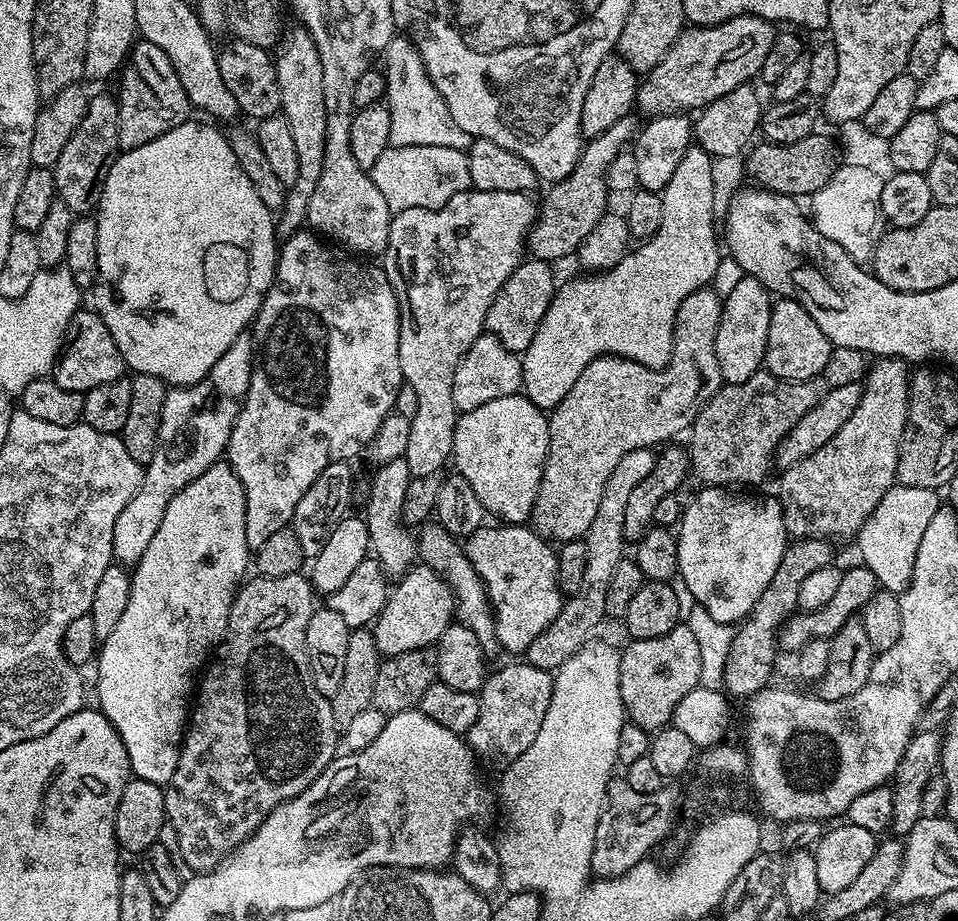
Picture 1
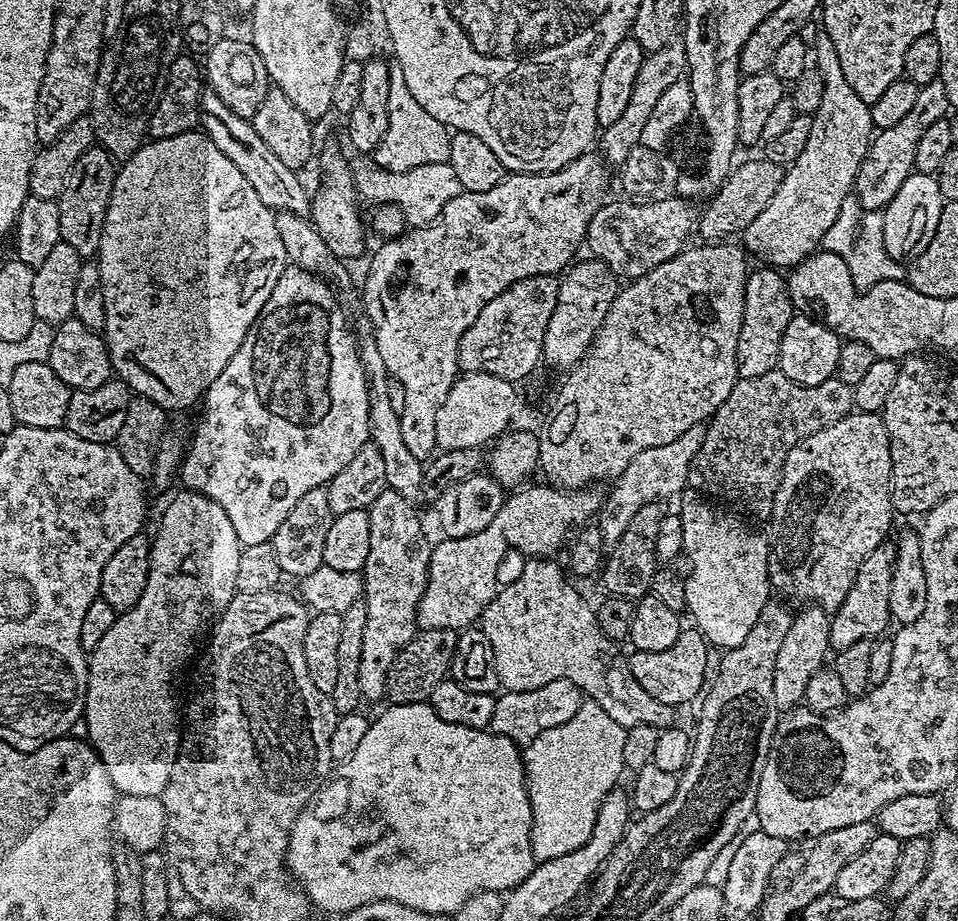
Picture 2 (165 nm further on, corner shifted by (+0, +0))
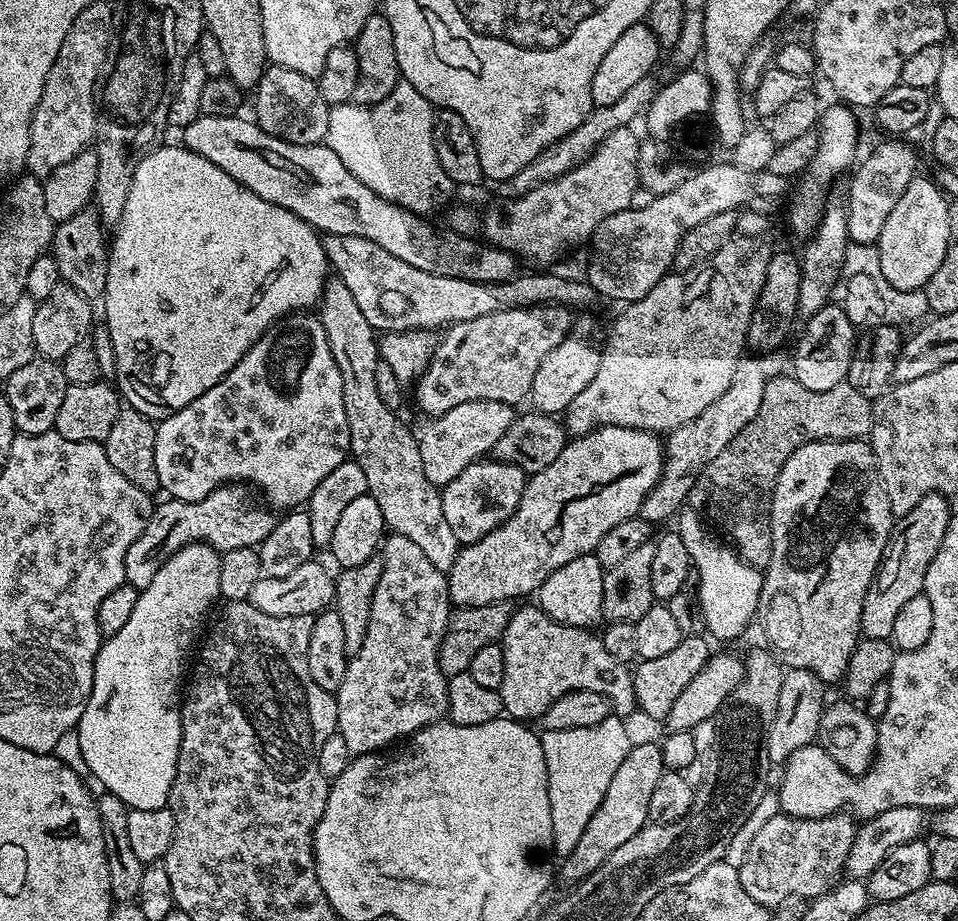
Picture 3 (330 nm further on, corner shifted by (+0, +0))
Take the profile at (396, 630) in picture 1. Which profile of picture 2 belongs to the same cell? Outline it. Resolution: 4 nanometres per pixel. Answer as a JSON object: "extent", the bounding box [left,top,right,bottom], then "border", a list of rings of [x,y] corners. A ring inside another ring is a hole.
{"extent":[416,482,602,633],"border":[[[540,482],[537,488],[528,488],[529,486],[521,487],[519,490],[513,491],[511,495],[505,499],[502,510],[498,510],[498,514],[494,514],[493,520],[490,521],[490,526],[486,526],[483,530],[478,530],[478,534],[470,534],[466,538],[454,538],[449,540],[447,538],[441,539],[441,544],[438,543],[433,547],[432,553],[430,554],[430,566],[428,567],[428,577],[426,578],[426,590],[422,594],[422,602],[418,606],[416,611],[416,622],[420,628],[426,630],[454,630],[459,633],[461,630],[473,627],[479,621],[480,615],[486,610],[486,606],[490,606],[490,602],[495,598],[498,591],[498,583],[496,584],[496,575],[500,572],[500,563],[504,560],[504,555],[513,548],[516,552],[525,552],[525,557],[528,558],[552,558],[557,554],[556,551],[560,547],[565,547],[566,541],[569,539],[570,531],[568,532],[568,524],[576,524],[575,526],[584,526],[589,523],[588,520],[597,515],[600,511],[602,503],[602,492],[601,489],[596,486],[589,486],[587,488],[573,488],[571,490],[566,488],[553,488],[547,483]]]}

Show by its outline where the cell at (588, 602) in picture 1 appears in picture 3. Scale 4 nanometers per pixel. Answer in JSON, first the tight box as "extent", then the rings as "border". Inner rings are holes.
{"extent":[640,359,770,522],"border":[[[741,359],[738,370],[734,370],[734,378],[730,378],[730,390],[718,398],[718,402],[710,402],[706,410],[698,418],[678,426],[672,432],[667,433],[664,445],[664,469],[650,494],[640,507],[640,516],[643,520],[659,522],[659,520],[671,521],[685,507],[690,490],[698,478],[700,471],[706,465],[718,458],[718,453],[730,446],[734,434],[758,414],[758,406],[762,406],[762,390],[766,390],[766,382],[770,378],[770,372],[764,369],[760,360]]]}

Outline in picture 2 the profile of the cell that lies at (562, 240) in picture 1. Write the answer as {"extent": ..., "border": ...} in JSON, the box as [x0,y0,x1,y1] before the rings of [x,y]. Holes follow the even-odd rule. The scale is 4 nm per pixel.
{"extent":[598,38,687,165],"border":[[[680,38],[673,40],[671,44],[662,46],[662,50],[654,50],[645,55],[625,112],[613,124],[603,128],[598,136],[598,148],[599,144],[601,148],[599,151],[609,165],[623,164],[626,154],[630,154],[630,150],[634,150],[640,143],[642,129],[646,127],[650,113],[654,111],[654,105],[662,99],[662,94],[668,87],[674,86],[674,82],[685,79],[687,66],[684,41]]]}

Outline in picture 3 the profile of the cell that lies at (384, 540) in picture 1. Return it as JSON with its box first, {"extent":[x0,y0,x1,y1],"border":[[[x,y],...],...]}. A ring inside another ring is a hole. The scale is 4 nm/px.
{"extent":[334,532,453,754],"border":[[[397,532],[385,535],[378,555],[382,562],[382,578],[378,578],[378,590],[374,590],[374,602],[370,606],[370,626],[366,630],[366,642],[362,642],[362,650],[358,650],[358,654],[350,657],[346,678],[342,678],[342,686],[334,694],[336,705],[338,706],[336,730],[342,734],[342,738],[346,741],[346,746],[353,754],[379,752],[387,749],[389,746],[413,736],[414,733],[421,732],[426,726],[441,723],[448,714],[448,677],[441,672],[440,663],[438,662],[440,643],[448,629],[448,618],[453,610],[453,605],[448,598],[447,575],[440,572],[438,566],[434,566],[434,562],[430,562],[430,558],[426,558],[426,554],[422,554],[422,550],[415,542],[410,542],[410,538],[402,538],[402,534]]]}

